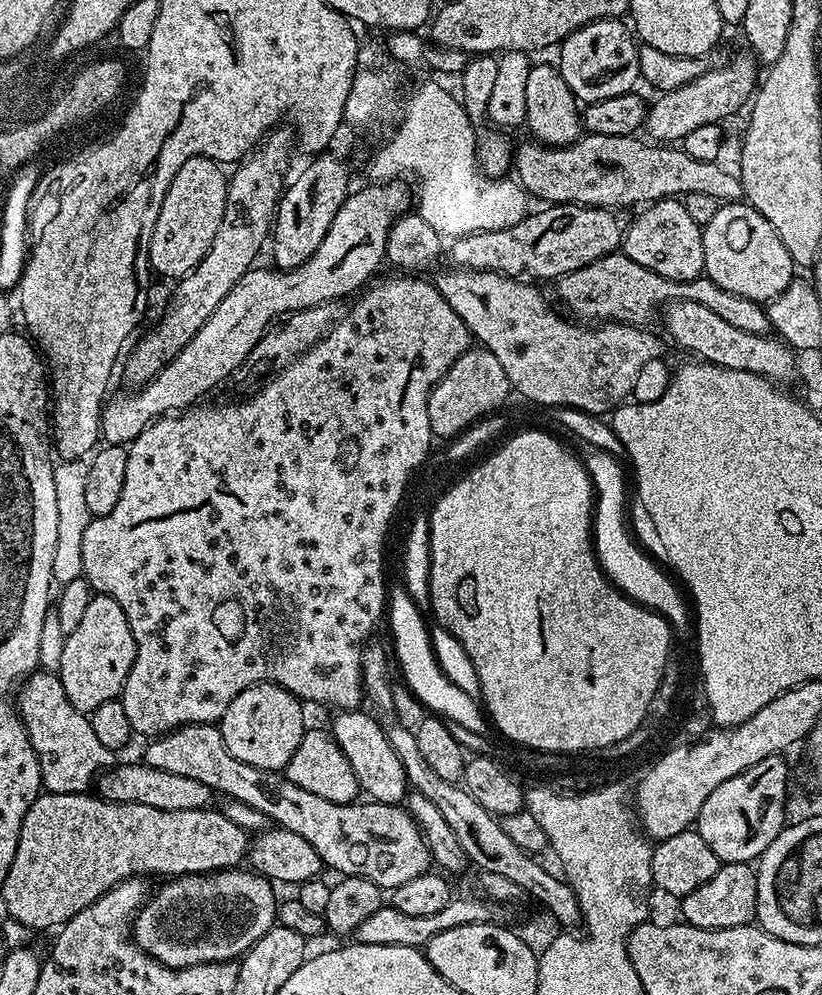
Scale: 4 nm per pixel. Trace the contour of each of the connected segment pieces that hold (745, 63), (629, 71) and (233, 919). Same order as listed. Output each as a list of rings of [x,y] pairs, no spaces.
[[[747,51],[745,53],[740,52],[733,60],[726,61],[721,68],[716,68],[716,66],[709,67],[708,72],[698,78],[694,78],[694,82],[686,82],[686,86],[678,86],[678,90],[659,93],[655,97],[657,100],[653,104],[651,101],[646,108],[642,128],[645,133],[648,131],[647,139],[652,142],[680,142],[683,141],[686,134],[690,134],[690,130],[695,130],[698,126],[724,122],[727,116],[734,115],[744,103],[745,107],[753,99],[758,88],[756,68],[758,69],[756,57]]]
[[[620,18],[595,20],[574,30],[574,34],[567,36],[564,43],[559,45],[560,75],[576,98],[585,105],[626,94],[637,87],[640,80],[640,52],[629,25],[624,25],[624,22]]]
[[[235,867],[226,868],[223,872],[199,872],[197,876],[165,879],[164,885],[157,892],[155,889],[151,899],[137,911],[130,928],[132,939],[144,953],[153,956],[165,968],[189,968],[223,960],[239,961],[278,920],[277,889],[273,881],[252,870],[240,871],[244,870]]]

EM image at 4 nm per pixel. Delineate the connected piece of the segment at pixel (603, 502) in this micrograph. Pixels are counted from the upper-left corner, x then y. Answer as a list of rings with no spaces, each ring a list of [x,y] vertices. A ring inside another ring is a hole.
[[[585,447],[583,451],[582,463],[588,469],[594,489],[594,547],[605,577],[629,600],[635,600],[637,604],[660,613],[673,629],[679,630],[687,624],[689,627],[690,608],[686,600],[684,605],[684,600],[680,597],[681,589],[672,585],[673,577],[647,551],[642,550],[641,545],[630,535],[630,528],[626,523],[621,461],[602,449]]]

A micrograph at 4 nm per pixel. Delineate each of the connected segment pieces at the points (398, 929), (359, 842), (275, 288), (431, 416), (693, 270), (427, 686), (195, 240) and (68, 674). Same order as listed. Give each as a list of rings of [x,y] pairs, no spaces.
[[[457,895],[450,902],[446,902],[446,907],[438,910],[438,914],[402,914],[402,910],[391,906],[379,908],[374,910],[374,914],[370,914],[370,918],[366,918],[366,922],[362,922],[362,926],[358,926],[354,934],[355,943],[423,949],[424,945],[430,942],[430,938],[434,938],[434,934],[442,934],[442,930],[454,930],[454,926],[493,923],[495,916],[492,915],[498,911],[497,905],[479,895],[476,896]]]
[[[187,724],[149,739],[147,744],[143,763],[170,774],[182,774],[182,778],[194,778],[194,782],[210,786],[213,793],[222,792],[230,799],[245,804],[248,810],[262,814],[273,825],[306,838],[306,842],[318,850],[321,865],[325,869],[333,868],[340,876],[370,878],[370,882],[379,888],[391,890],[433,867],[432,852],[428,849],[426,838],[407,807],[375,802],[326,802],[326,798],[318,798],[318,794],[310,794],[310,790],[294,786],[294,782],[280,772],[238,762],[238,758],[226,750],[226,742],[215,724]]]
[[[397,178],[369,183],[369,188],[360,188],[357,192],[356,189],[349,191],[338,214],[334,214],[334,222],[330,222],[330,230],[326,230],[326,238],[322,238],[322,246],[318,246],[318,250],[314,250],[314,254],[302,266],[287,270],[277,270],[272,266],[249,268],[245,276],[238,278],[230,294],[226,294],[226,298],[218,302],[214,314],[210,314],[210,318],[202,322],[198,334],[194,334],[194,338],[190,338],[190,342],[182,346],[182,350],[168,365],[158,370],[155,378],[139,385],[132,390],[129,396],[124,396],[121,400],[109,399],[105,403],[100,415],[100,435],[103,443],[127,446],[134,438],[138,438],[138,434],[142,434],[142,430],[146,430],[148,424],[153,424],[161,416],[176,414],[193,407],[197,401],[204,398],[199,398],[199,396],[204,396],[211,388],[218,387],[231,372],[238,371],[242,366],[245,367],[254,346],[264,337],[265,332],[273,327],[274,322],[303,308],[313,308],[315,304],[340,302],[343,296],[348,296],[351,292],[359,293],[373,279],[371,276],[379,270],[380,263],[382,265],[385,263],[384,251],[386,250],[386,238],[390,234],[390,226],[394,226],[396,219],[411,209],[408,208],[411,204],[413,207],[413,193],[409,185],[407,188],[403,183],[407,184],[403,179]]]
[[[483,346],[469,347],[446,370],[446,374],[432,387],[428,399],[428,421],[433,437],[453,438],[471,427],[481,417],[495,413],[496,408],[510,393],[510,385],[506,378],[506,370]]]
[[[665,198],[652,203],[627,225],[622,245],[623,255],[629,256],[638,266],[646,266],[646,270],[654,270],[654,274],[662,274],[667,280],[694,280],[704,271],[704,251],[701,225],[686,214],[686,206],[676,198]]]
[[[403,583],[389,587],[386,602],[386,622],[390,624],[394,646],[394,658],[402,670],[406,688],[431,713],[442,717],[455,727],[460,726],[470,734],[484,735],[490,729],[489,719],[485,716],[481,705],[471,694],[448,678],[436,658],[430,632],[424,620],[425,615],[410,597]]]
[[[195,156],[180,167],[178,174],[174,174],[166,198],[162,198],[158,222],[154,222],[154,234],[148,247],[148,262],[153,273],[179,278],[206,258],[206,250],[210,250],[218,226],[222,226],[222,210],[226,210],[229,177],[226,172],[224,176],[224,172],[216,161]]]
[[[93,595],[74,634],[64,637],[62,666],[58,675],[66,690],[66,698],[70,698],[72,705],[85,714],[102,706],[102,702],[117,699],[123,693],[135,657],[134,634],[130,634],[130,622],[126,622],[122,606],[109,596]]]

